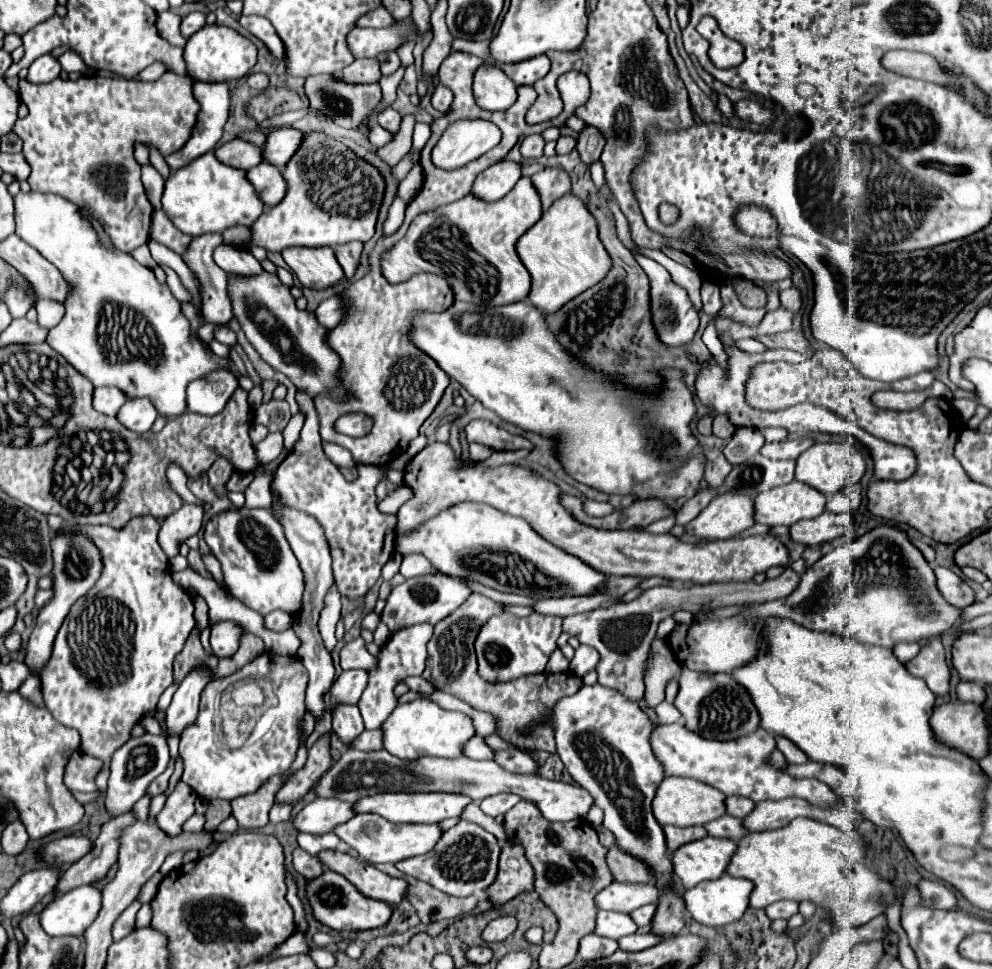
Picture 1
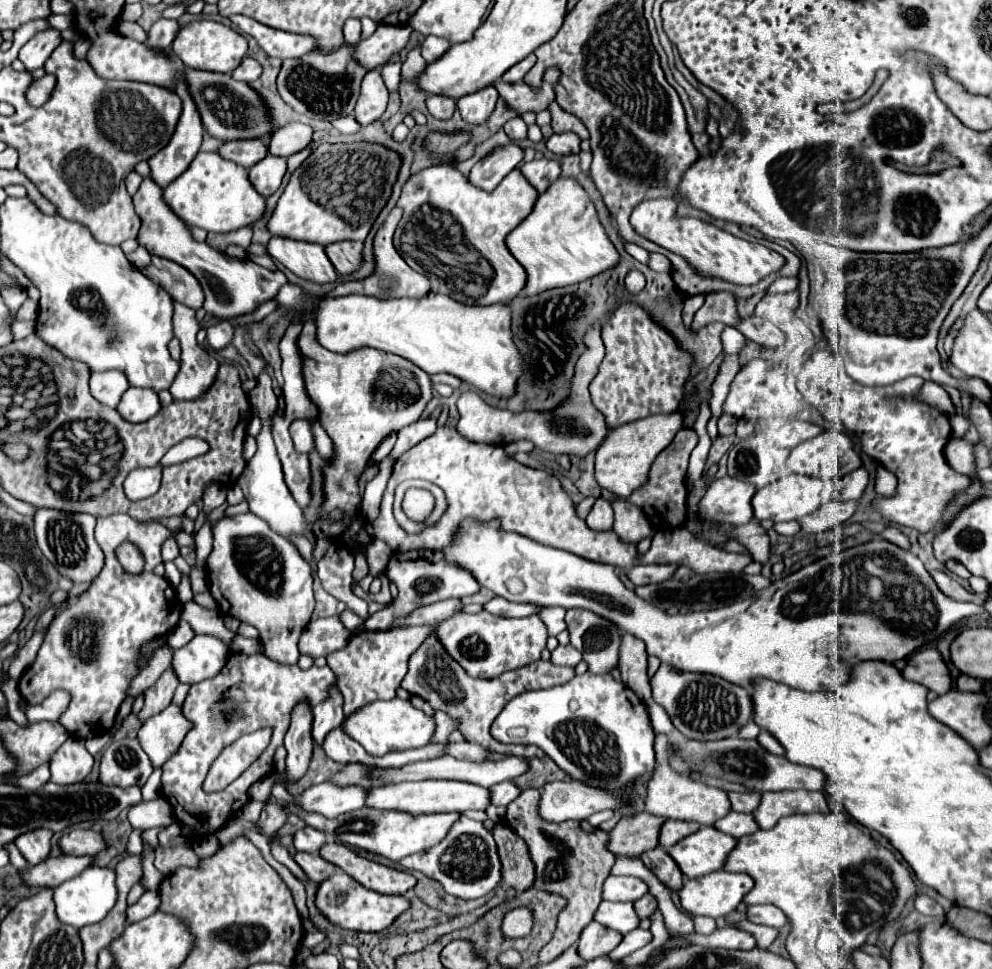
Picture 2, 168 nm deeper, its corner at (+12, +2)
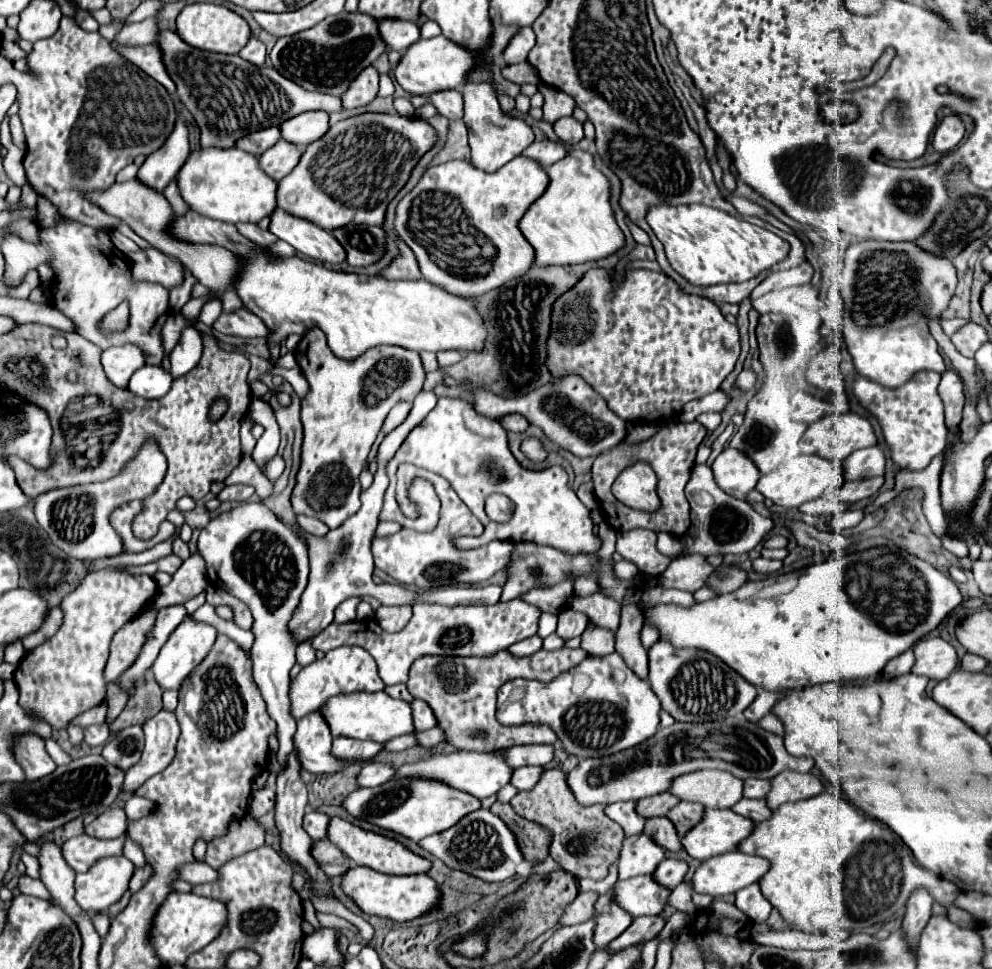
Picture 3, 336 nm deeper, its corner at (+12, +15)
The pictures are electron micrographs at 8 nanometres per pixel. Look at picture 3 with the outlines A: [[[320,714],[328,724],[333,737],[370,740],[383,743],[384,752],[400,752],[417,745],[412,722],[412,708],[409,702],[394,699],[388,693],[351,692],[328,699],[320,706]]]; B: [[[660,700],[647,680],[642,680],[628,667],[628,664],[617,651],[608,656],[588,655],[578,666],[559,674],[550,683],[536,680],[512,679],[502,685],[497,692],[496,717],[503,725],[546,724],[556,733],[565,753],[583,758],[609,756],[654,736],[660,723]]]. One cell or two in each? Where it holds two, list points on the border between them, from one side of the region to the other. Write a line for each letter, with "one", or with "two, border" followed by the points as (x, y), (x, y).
A: two, border (412, 733), (397, 735), (383, 743)
B: one

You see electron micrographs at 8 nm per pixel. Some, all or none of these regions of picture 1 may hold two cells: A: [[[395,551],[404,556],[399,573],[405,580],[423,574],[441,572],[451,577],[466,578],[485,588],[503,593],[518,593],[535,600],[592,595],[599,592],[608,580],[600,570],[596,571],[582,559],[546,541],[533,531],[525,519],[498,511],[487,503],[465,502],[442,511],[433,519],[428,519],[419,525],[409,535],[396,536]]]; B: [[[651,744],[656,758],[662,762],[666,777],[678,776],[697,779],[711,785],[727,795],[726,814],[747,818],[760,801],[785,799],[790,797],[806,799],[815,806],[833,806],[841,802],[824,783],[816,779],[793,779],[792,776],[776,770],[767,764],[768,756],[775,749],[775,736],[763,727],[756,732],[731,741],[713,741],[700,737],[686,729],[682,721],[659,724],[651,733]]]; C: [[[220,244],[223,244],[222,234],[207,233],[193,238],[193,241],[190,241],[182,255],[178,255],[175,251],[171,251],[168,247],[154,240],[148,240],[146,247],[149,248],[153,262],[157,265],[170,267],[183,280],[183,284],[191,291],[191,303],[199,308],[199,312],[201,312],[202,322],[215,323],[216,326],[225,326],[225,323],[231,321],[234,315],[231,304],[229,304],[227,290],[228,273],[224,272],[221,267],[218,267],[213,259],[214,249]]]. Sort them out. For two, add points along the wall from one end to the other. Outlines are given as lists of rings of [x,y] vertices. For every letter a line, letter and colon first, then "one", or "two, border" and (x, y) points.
A: two, border (403, 555), (408, 552), (419, 552), (437, 571)
B: two, border (727, 796), (747, 796), (756, 803)
C: two, border (181, 255), (181, 259), (196, 281), (199, 308)

